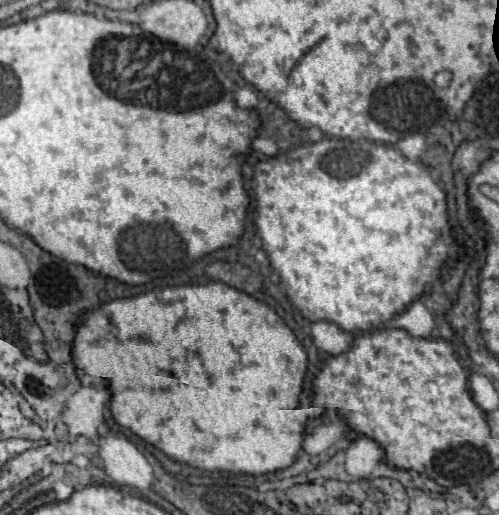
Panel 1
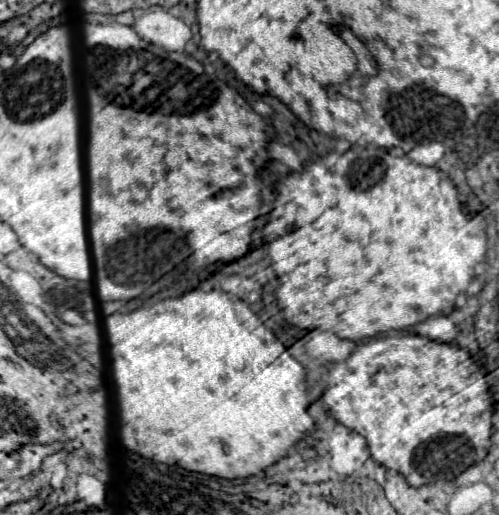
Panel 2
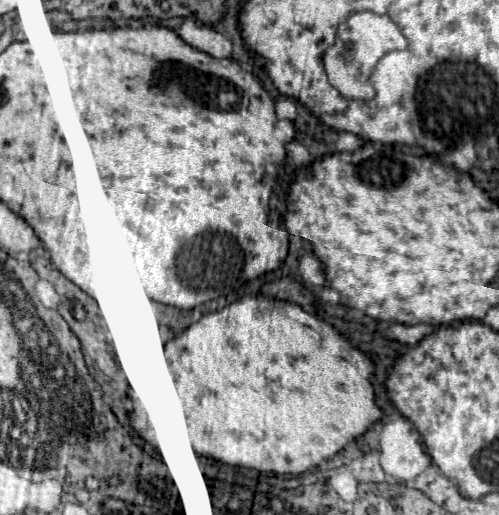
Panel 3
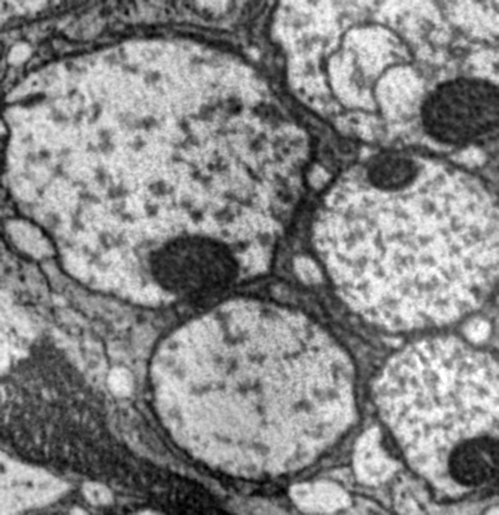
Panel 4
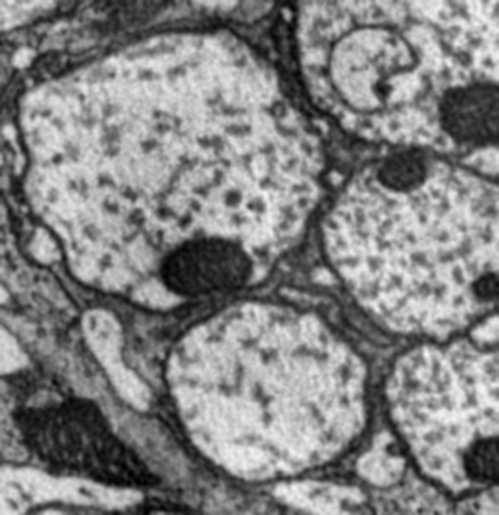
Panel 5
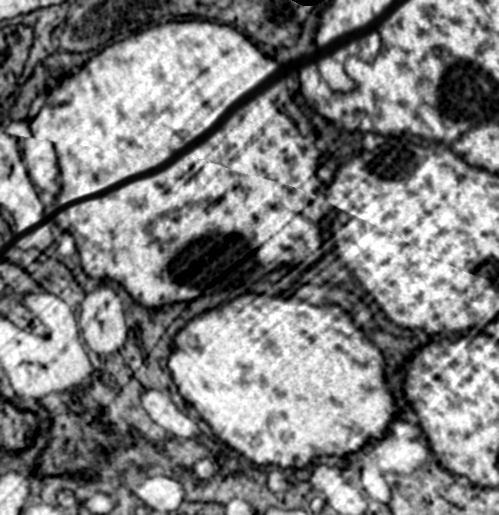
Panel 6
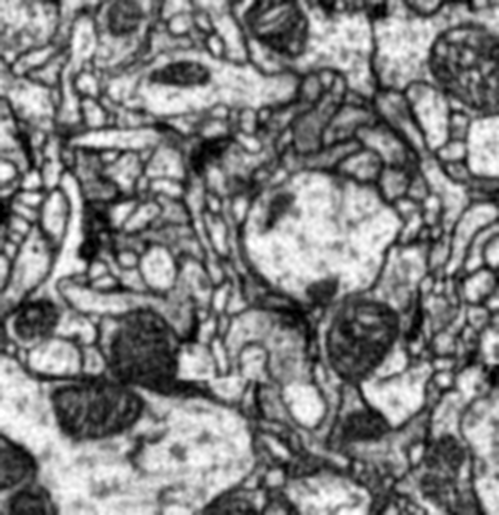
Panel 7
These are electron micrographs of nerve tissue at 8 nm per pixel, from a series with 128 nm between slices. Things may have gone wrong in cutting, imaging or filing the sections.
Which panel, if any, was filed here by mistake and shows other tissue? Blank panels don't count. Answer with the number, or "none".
7

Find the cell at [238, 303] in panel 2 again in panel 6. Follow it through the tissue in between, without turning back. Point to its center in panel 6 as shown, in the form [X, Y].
[282, 380]

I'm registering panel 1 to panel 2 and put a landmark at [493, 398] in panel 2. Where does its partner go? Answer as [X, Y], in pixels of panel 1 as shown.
[490, 396]

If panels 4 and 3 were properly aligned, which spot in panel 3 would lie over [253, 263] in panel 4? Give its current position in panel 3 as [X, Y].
[268, 263]

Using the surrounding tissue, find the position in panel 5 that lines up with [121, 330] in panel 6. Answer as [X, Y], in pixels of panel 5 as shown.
[126, 336]

